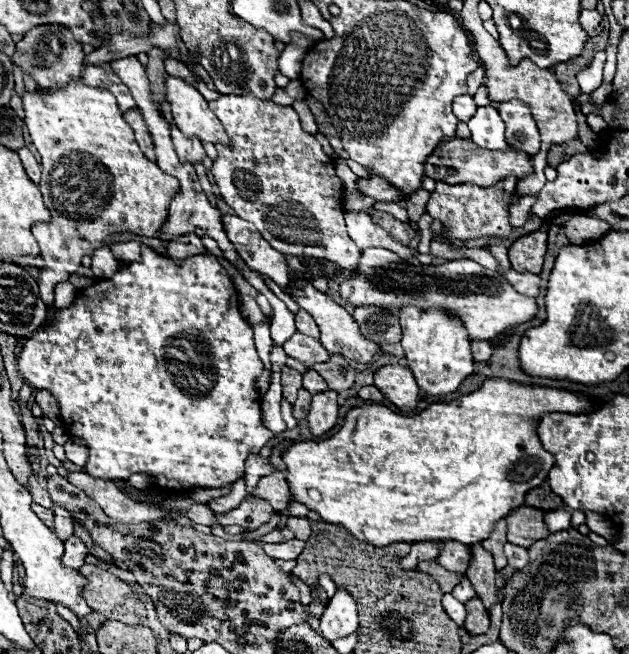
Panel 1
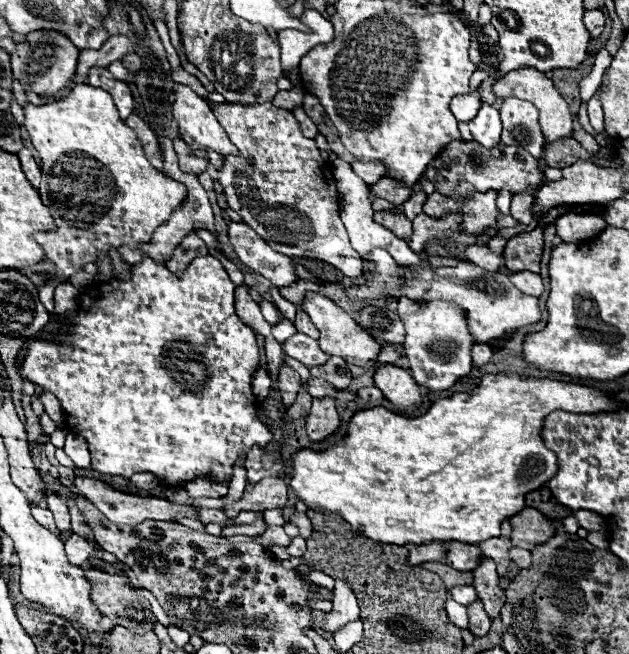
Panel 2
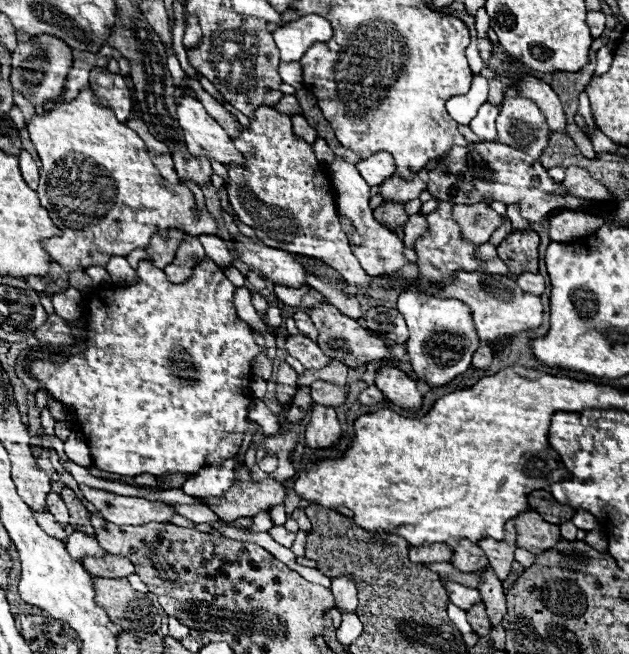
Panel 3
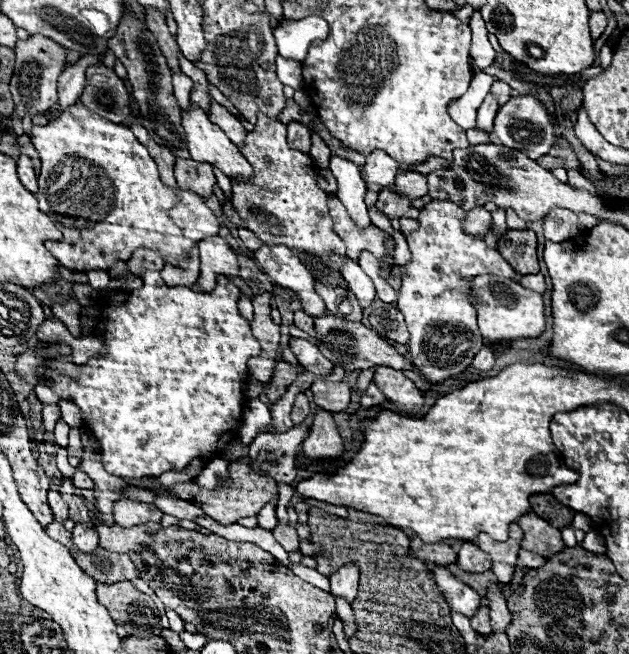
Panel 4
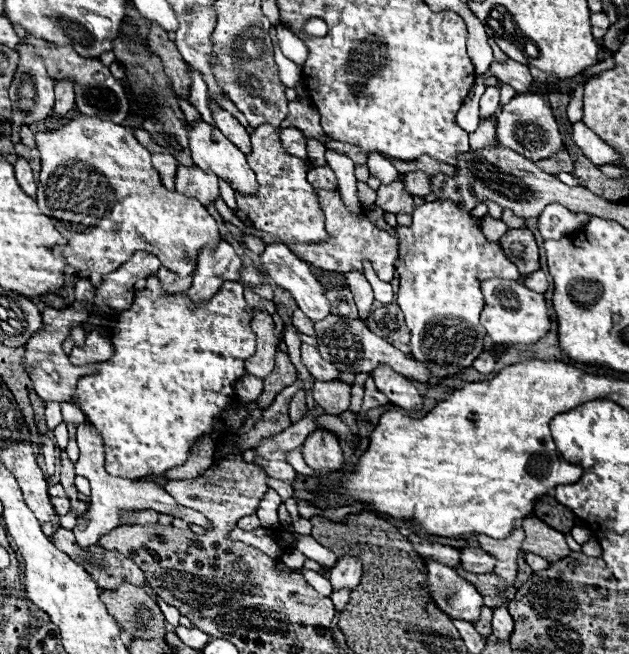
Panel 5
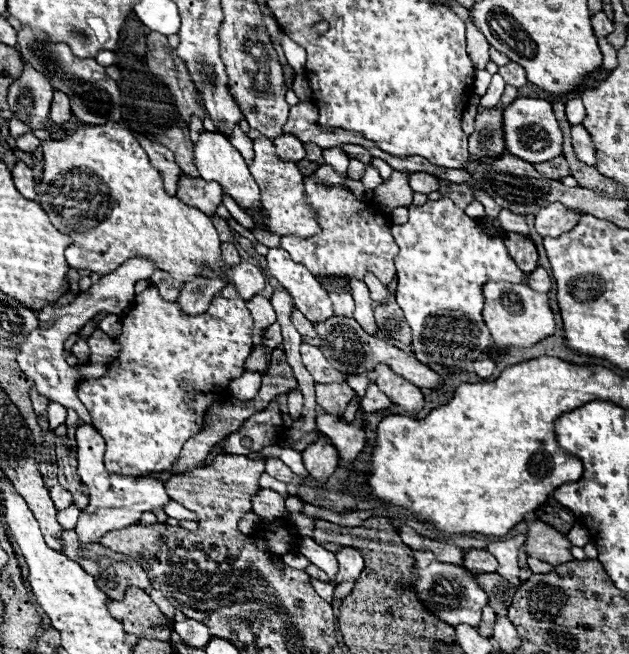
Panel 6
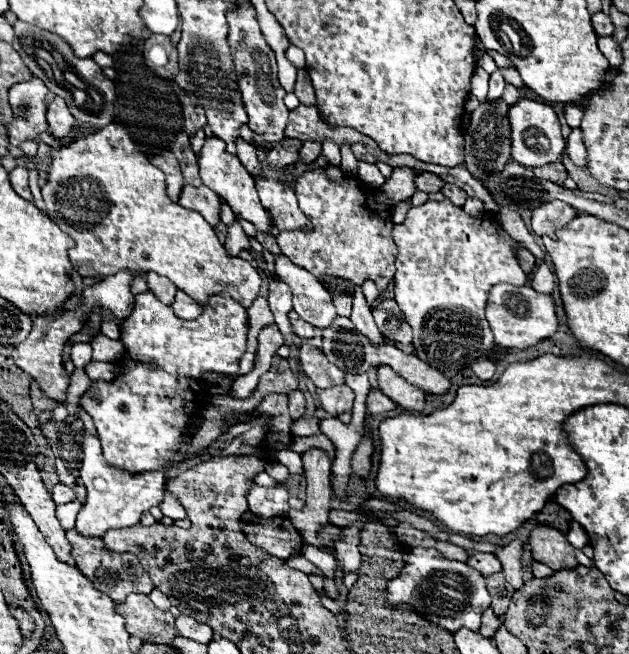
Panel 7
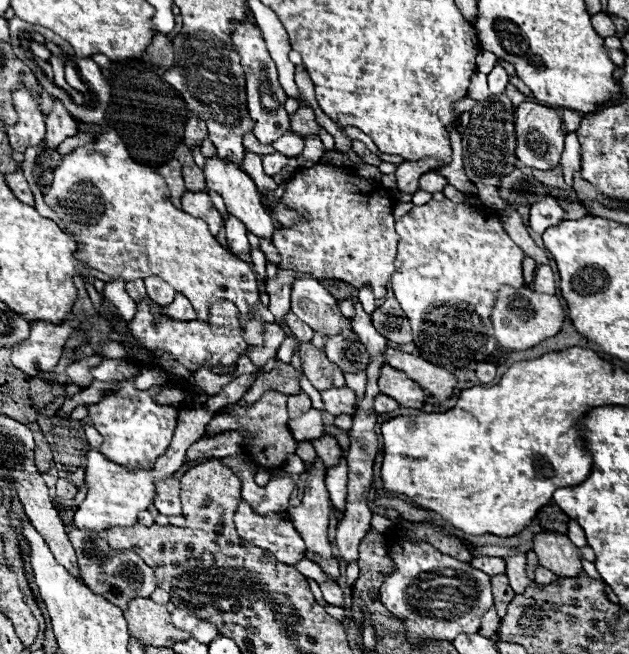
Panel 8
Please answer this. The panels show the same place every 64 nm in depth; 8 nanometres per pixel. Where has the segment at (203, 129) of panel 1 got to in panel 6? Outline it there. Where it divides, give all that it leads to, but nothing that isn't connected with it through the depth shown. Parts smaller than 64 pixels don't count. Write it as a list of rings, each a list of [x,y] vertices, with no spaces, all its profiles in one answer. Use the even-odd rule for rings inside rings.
[[[202,132],[202,134],[200,134],[200,140],[198,140],[196,146],[194,146],[194,158],[196,158],[198,172],[200,172],[200,176],[202,176],[204,180],[216,180],[216,182],[222,186],[222,190],[224,190],[228,196],[232,196],[232,200],[234,200],[244,212],[248,212],[248,214],[252,214],[252,216],[260,214],[260,212],[258,212],[258,196],[260,196],[258,184],[254,182],[254,178],[252,178],[248,166],[244,164],[242,156],[238,154],[236,148],[232,148],[232,144],[226,140],[226,136],[218,134],[218,132],[212,132],[212,134],[210,134],[210,132]]]

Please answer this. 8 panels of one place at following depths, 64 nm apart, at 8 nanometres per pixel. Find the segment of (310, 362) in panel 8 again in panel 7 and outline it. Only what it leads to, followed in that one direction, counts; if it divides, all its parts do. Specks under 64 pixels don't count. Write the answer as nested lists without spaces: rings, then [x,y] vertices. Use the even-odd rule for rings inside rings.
[[[302,344],[300,364],[316,388],[332,388],[334,384],[344,384],[344,372],[338,366],[330,364],[320,348]]]

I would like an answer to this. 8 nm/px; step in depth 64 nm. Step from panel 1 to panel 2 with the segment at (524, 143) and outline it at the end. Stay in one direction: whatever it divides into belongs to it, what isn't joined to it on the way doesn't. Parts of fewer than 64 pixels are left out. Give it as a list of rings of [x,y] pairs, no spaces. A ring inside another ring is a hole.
[[[506,98],[500,106],[502,120],[502,144],[518,144],[526,148],[536,160],[542,156],[544,136],[538,124],[538,110],[534,104],[518,98]]]

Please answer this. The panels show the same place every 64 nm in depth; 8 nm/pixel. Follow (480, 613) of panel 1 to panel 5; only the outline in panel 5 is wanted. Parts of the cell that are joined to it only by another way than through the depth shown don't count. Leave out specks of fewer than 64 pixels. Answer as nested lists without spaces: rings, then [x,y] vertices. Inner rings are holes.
[[[488,606],[482,608],[480,620],[474,622],[474,628],[476,628],[478,634],[482,634],[482,636],[490,636],[490,634],[492,634],[492,608],[488,608]]]

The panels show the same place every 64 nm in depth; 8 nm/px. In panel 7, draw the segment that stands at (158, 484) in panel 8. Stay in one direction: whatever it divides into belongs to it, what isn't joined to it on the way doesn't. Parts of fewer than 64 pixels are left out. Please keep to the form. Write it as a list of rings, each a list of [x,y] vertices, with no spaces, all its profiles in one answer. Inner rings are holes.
[[[166,492],[166,494],[164,494],[164,500],[162,500],[162,504],[160,504],[160,510],[162,510],[162,514],[164,514],[164,516],[168,516],[168,518],[172,518],[172,520],[186,518],[184,508],[182,508],[182,506],[180,506],[180,502],[176,500],[176,496],[172,496],[170,492]]]

